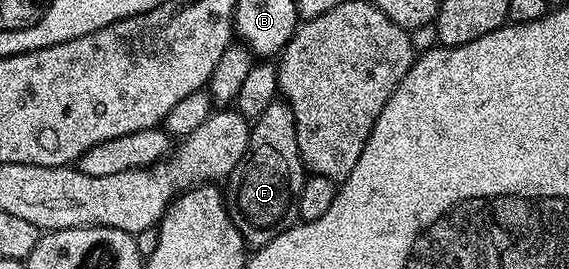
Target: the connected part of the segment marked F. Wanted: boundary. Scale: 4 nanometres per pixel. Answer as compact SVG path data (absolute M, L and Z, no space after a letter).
M275 101L271 105L267 105L267 109L263 109L263 113L258 119L252 120L249 128L247 153L243 153L239 165L235 165L235 169L223 183L227 213L235 225L235 229L239 229L239 233L245 238L245 242L250 248L256 249L267 245L272 239L279 237L279 233L283 233L298 222L299 193L303 189L306 178L307 168L299 153L299 145L295 137L295 119L291 109L288 103Z

